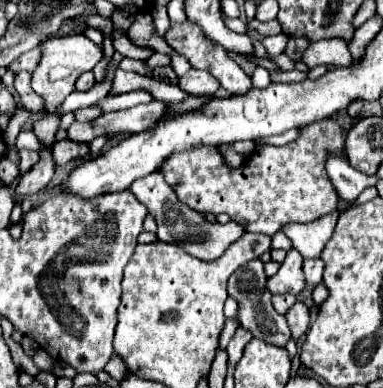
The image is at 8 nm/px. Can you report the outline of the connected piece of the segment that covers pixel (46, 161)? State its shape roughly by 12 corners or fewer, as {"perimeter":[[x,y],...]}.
{"perimeter":[[42,159],[16,185],[16,203],[42,191],[52,175],[54,161]]}

